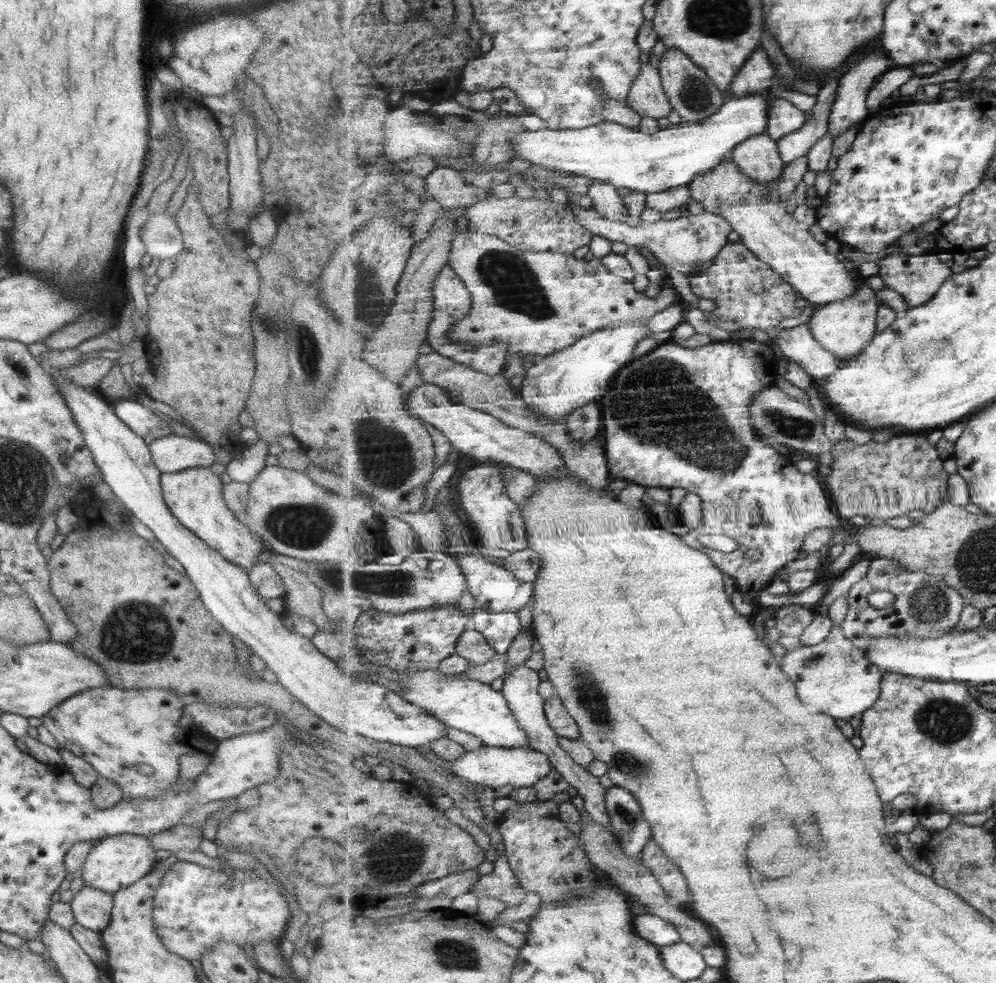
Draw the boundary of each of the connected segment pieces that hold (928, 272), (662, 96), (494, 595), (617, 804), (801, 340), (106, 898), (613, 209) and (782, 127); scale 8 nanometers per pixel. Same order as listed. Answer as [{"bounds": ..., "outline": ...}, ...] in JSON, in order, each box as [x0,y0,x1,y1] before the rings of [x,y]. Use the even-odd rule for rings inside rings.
[{"bounds":[878,252,953,308],"outline":[[[902,252],[889,255],[879,260],[878,276],[883,279],[885,287],[901,294],[907,302],[907,308],[921,306],[935,298],[937,291],[944,286],[944,283],[952,279],[953,270],[944,264],[944,255],[930,252],[919,256],[911,256]]]},{"bounds":[629,64,674,118],"outline":[[[645,64],[639,72],[639,76],[633,82],[633,88],[629,94],[631,108],[639,112],[642,117],[668,118],[674,111],[674,105],[670,103],[666,89],[662,85],[662,75],[659,68]]]},{"bounds":[455,554,535,612],"outline":[[[457,554],[455,556],[466,573],[469,591],[474,597],[474,609],[485,608],[487,612],[519,612],[523,606],[531,605],[535,592],[534,583],[517,580],[502,563],[481,555]]]},{"bounds":[607,784,653,858],"outline":[[[613,784],[612,787],[608,788],[607,810],[612,823],[612,833],[622,844],[623,850],[629,856],[641,858],[643,849],[650,843],[653,837],[653,830],[651,829],[651,824],[646,820],[643,808],[637,798],[635,798],[634,793],[626,788],[621,788]]]},{"bounds":[777,323,845,380],"outline":[[[803,323],[778,333],[777,345],[783,356],[790,362],[798,363],[813,380],[827,380],[835,371],[841,369],[845,360],[835,357],[815,338],[808,325]]]},{"bounds":[69,886,112,933],"outline":[[[82,886],[69,902],[77,924],[100,933],[110,921],[112,894]]]},{"bounds":[587,179,630,221],"outline":[[[592,179],[587,194],[592,200],[592,208],[607,220],[625,221],[630,216],[624,196],[619,194],[619,190],[613,184]]]},{"bounds":[766,96,807,141],"outline":[[[771,96],[771,104],[767,111],[769,111],[769,122],[767,122],[766,132],[776,141],[794,134],[807,124],[807,116],[804,111],[778,96]]]}]

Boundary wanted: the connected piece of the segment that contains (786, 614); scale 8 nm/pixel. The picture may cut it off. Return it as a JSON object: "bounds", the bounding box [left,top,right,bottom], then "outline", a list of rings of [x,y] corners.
{"bounds":[773,604,815,637],"outline":[[[791,604],[783,605],[773,612],[776,618],[776,628],[785,636],[800,637],[805,628],[815,620],[815,614],[808,606]]]}

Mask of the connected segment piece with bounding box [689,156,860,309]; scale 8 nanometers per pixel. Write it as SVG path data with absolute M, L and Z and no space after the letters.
M727 156L727 159L723 159L719 166L692 180L689 187L691 187L691 201L701 203L705 212L715 212L719 217L725 218L733 224L734 231L742 239L742 244L754 252L759 260L769 264L788 284L793 285L800 294L800 298L818 309L825 304L851 298L859 290L860 285L857 284L855 275L850 274L846 266L839 261L839 257L829 254L825 244L817 242L807 227L799 224L792 216L795 190L797 190L799 182L803 182L803 178L809 170L809 157L798 158L785 166L777 184L763 186L763 184L757 184L755 180L751 180L751 176L743 173L742 169L733 162L731 156Z

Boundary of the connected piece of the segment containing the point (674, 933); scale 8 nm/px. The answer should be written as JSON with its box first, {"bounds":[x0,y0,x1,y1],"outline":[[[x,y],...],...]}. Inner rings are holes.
{"bounds":[635,910,681,948],"outline":[[[640,910],[635,916],[635,931],[643,937],[643,939],[657,945],[657,948],[671,946],[681,942],[681,933],[677,929],[675,923],[665,921],[657,915],[651,913],[643,914]]]}

